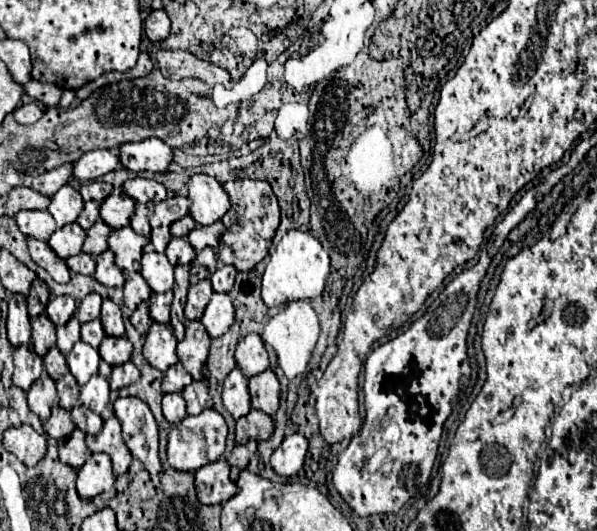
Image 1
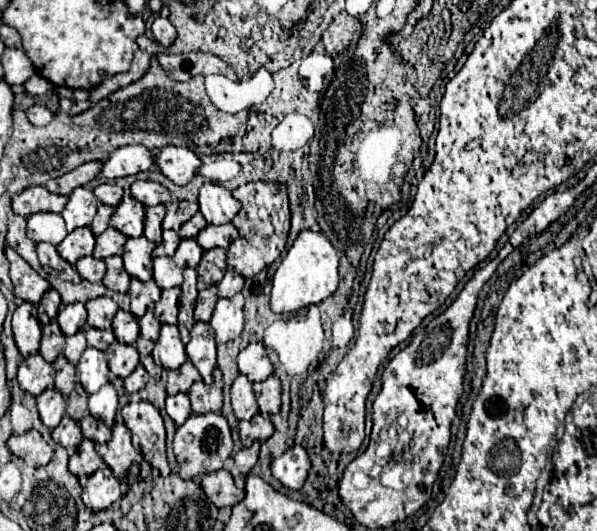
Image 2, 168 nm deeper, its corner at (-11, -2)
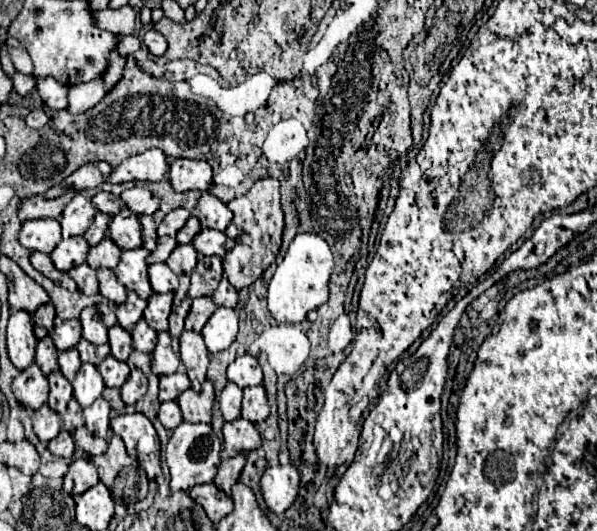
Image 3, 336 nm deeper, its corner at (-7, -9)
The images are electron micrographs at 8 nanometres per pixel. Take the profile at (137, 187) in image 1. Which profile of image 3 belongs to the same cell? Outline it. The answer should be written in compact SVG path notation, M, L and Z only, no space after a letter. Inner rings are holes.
M139 186L125 190L125 192L121 194L121 200L123 200L125 206L127 206L131 212L135 212L137 216L141 216L141 214L153 214L153 212L159 208L159 202L161 202L161 200L159 200L157 196L153 196L147 188L139 188Z

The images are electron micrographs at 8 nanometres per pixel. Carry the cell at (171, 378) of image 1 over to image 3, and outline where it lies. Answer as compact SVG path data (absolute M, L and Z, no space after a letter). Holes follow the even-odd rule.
M177 370L171 376L161 376L159 378L159 402L165 400L177 400L181 392L191 388L191 382L183 370Z

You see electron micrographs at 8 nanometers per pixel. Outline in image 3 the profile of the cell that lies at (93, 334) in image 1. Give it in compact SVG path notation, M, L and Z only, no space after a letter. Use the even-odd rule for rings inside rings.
M85 338L77 344L77 350L81 354L83 362L91 362L93 366L99 366L99 362L103 362L103 358L110 354L109 344L95 345L87 342Z

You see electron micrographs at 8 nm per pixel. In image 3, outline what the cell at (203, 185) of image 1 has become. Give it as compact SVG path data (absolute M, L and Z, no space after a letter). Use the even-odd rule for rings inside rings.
M205 192L197 204L197 208L191 212L195 218L199 218L203 228L213 228L219 232L225 232L225 228L229 226L233 212L213 194Z

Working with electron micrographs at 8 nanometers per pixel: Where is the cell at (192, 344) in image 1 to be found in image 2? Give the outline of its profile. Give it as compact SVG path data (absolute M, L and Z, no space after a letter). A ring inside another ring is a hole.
M195 323L191 331L191 341L187 343L187 355L191 363L201 373L203 381L207 385L213 383L213 369L217 363L217 351L215 351L215 331L211 331L209 323Z

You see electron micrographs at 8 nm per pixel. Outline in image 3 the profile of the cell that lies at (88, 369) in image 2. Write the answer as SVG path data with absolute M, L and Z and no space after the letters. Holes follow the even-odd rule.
M81 364L75 380L73 380L73 396L75 400L85 408L89 404L93 404L101 392L103 392L105 384L103 378L99 374L99 370L93 364Z

